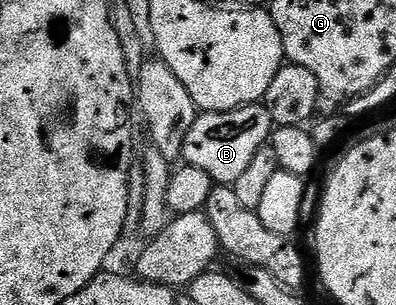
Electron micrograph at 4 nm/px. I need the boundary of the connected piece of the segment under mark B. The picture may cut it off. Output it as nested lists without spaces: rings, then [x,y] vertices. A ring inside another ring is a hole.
[[[263,103],[248,104],[229,112],[205,112],[197,115],[194,126],[186,134],[183,163],[206,170],[217,185],[231,186],[250,166],[260,147],[269,143],[273,131],[272,119]]]

